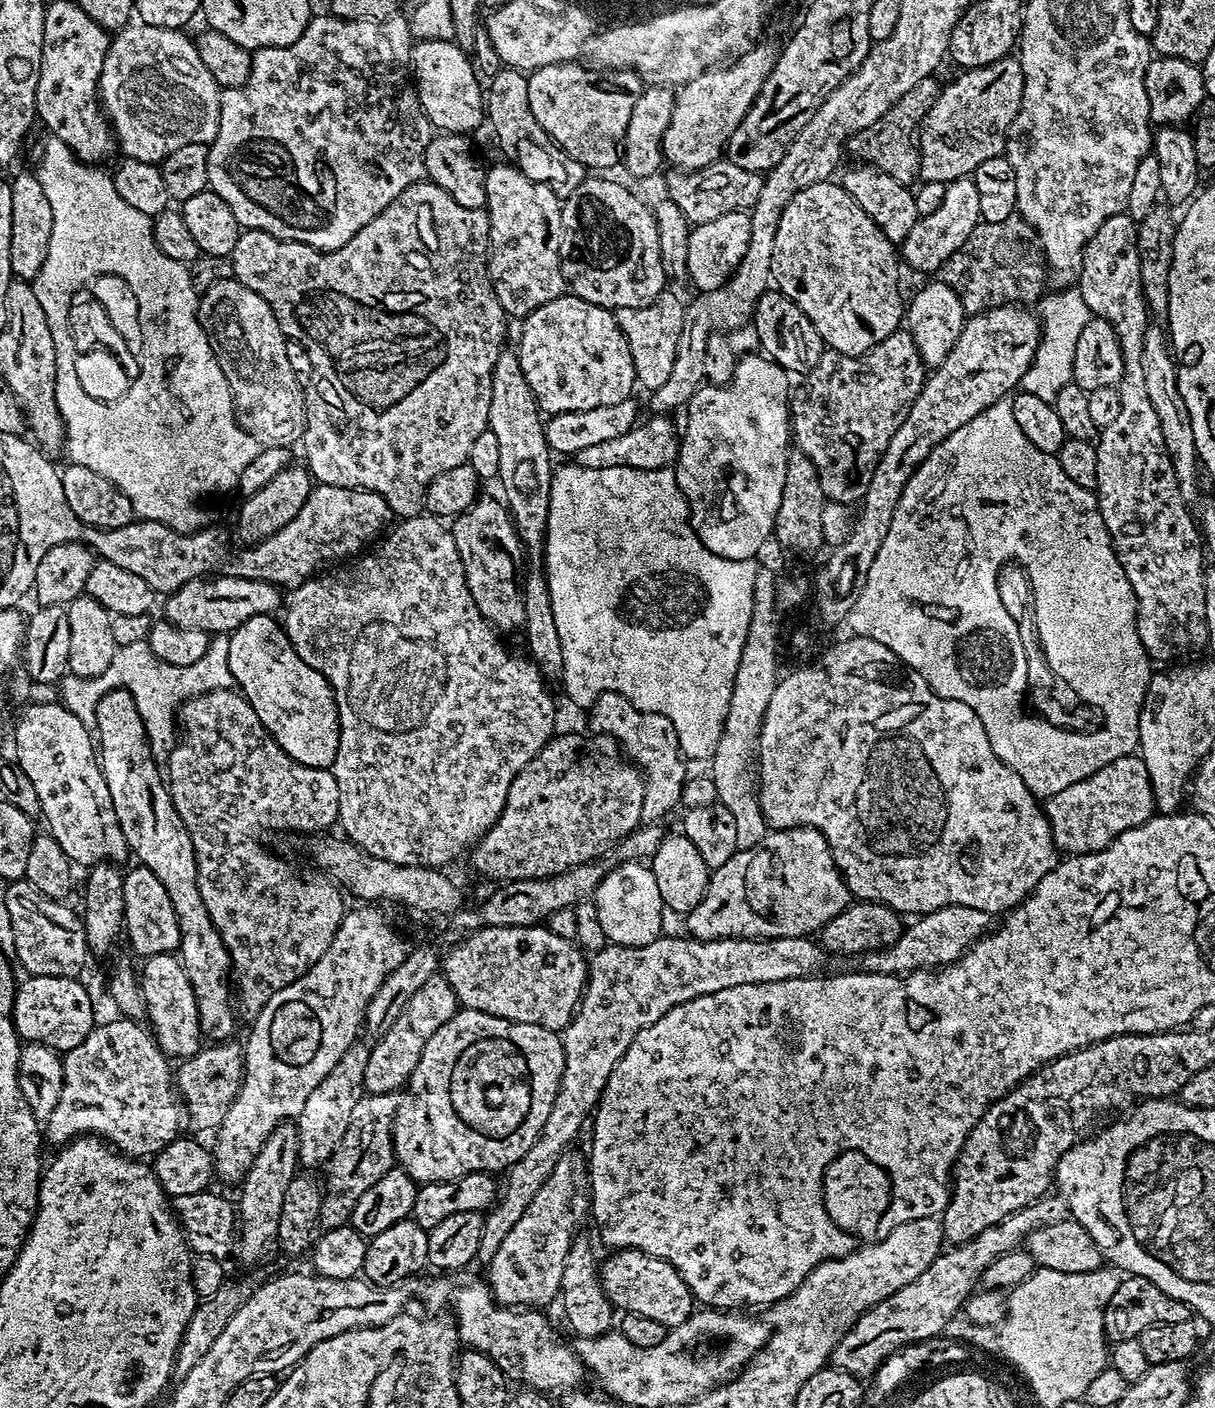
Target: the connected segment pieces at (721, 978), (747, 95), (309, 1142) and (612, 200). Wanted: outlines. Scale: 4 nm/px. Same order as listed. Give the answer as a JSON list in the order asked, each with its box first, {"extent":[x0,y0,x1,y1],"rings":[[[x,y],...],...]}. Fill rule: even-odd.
[{"extent":[478,934,776,1266],"rings":[[[664,934],[646,946],[609,943],[605,947],[596,957],[591,957],[584,994],[580,997],[576,1014],[562,1029],[564,1069],[550,1118],[546,1118],[546,1126],[542,1126],[534,1146],[530,1146],[530,1150],[507,1169],[508,1181],[502,1184],[498,1199],[484,1217],[478,1257],[481,1265],[487,1266],[494,1254],[498,1254],[502,1238],[506,1238],[506,1234],[514,1230],[518,1218],[526,1214],[530,1202],[534,1202],[538,1190],[542,1190],[554,1166],[558,1166],[560,1159],[571,1149],[568,1147],[579,1134],[580,1127],[589,1123],[614,1066],[641,1030],[658,1022],[658,1018],[674,1010],[674,1006],[690,1002],[695,996],[738,986],[736,980],[751,980],[757,984],[756,972],[772,972],[772,976],[776,976],[776,960],[772,960],[776,948],[756,948],[756,939],[750,939],[746,944],[719,944],[716,939],[698,940],[684,934]],[[736,960],[740,960],[744,976],[732,976],[732,972],[740,972]]]},{"extent":[664,44,777,169],"rings":[[[760,44],[735,62],[709,68],[698,78],[679,85],[670,126],[666,126],[664,135],[664,158],[673,169],[702,169],[725,155],[730,134],[734,134],[738,122],[750,110],[762,82],[776,64],[777,55],[777,49]]]},{"extent":[294,1058,366,1168],"rings":[[[338,1058],[338,1066],[314,1086],[310,1098],[306,1098],[306,1106],[302,1106],[302,1114],[296,1117],[294,1123],[298,1134],[297,1158],[301,1165],[316,1168],[327,1165],[334,1154],[338,1142],[342,1142],[342,1134],[346,1134],[346,1126],[350,1126],[350,1113],[354,1106],[366,1095],[364,1090],[364,1075],[366,1062],[364,1060],[343,1060]]]},{"extent":[560,178,665,308],"rings":[[[585,178],[574,190],[574,194],[563,197],[560,209],[562,218],[562,236],[560,238],[560,269],[564,283],[572,280],[568,288],[571,295],[580,296],[586,302],[597,304],[600,308],[641,308],[651,300],[660,297],[665,291],[664,260],[660,257],[662,243],[659,240],[658,226],[652,209],[634,198],[629,190],[615,182],[599,178]]]}]

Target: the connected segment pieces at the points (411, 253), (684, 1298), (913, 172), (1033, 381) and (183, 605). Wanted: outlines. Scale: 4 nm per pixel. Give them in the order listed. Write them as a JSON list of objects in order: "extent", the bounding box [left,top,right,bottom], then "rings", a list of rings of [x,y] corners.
[{"extent":[231,178,506,518],"rings":[[[427,178],[421,180],[418,184],[411,184],[406,190],[402,190],[402,194],[398,194],[398,198],[394,198],[394,202],[390,202],[390,206],[386,206],[386,210],[382,210],[372,221],[368,222],[366,226],[362,226],[362,230],[358,230],[354,234],[354,238],[350,238],[350,242],[346,242],[346,246],[338,246],[329,252],[322,252],[319,248],[315,248],[309,244],[303,244],[302,242],[280,240],[274,234],[263,232],[257,228],[241,231],[238,242],[234,246],[231,255],[235,279],[239,280],[242,286],[254,290],[254,294],[258,294],[262,297],[270,306],[270,310],[274,314],[278,326],[283,330],[285,337],[290,340],[302,342],[302,346],[310,354],[310,362],[312,363],[312,383],[310,385],[311,391],[309,391],[306,396],[308,413],[306,414],[306,422],[304,423],[302,445],[304,444],[304,456],[308,459],[308,461],[306,461],[306,467],[313,481],[319,482],[321,485],[364,489],[366,491],[376,492],[388,503],[393,517],[407,518],[421,515],[421,513],[425,511],[424,495],[426,494],[428,484],[431,480],[438,478],[438,474],[446,474],[446,470],[454,470],[454,466],[462,466],[468,463],[470,446],[474,446],[474,441],[477,440],[478,434],[489,431],[488,419],[490,418],[491,379],[494,378],[494,368],[498,356],[500,352],[505,351],[506,348],[506,313],[502,310],[502,302],[498,302],[498,294],[494,294],[492,280],[488,277],[488,258],[490,255],[490,245],[488,243],[489,234],[490,222],[488,221],[487,211],[485,211],[484,208],[461,206],[459,202],[454,202],[454,198],[450,198],[450,194],[446,194],[446,190],[442,190],[442,186],[432,183],[432,181]]]},{"extent":[600,1249,692,1328],"rings":[[[621,1249],[611,1254],[606,1262],[604,1260],[601,1263],[600,1271],[602,1286],[613,1307],[622,1312],[643,1314],[654,1322],[661,1322],[667,1328],[677,1328],[692,1315],[692,1290],[681,1271],[679,1274],[676,1270],[675,1263],[640,1249]]]},{"extent":[846,77,940,185],"rings":[[[928,77],[923,79],[918,86],[914,86],[914,89],[907,91],[873,125],[866,126],[865,129],[852,136],[846,145],[847,151],[854,152],[855,156],[860,159],[857,161],[890,174],[898,182],[913,185],[920,169],[919,153],[914,151],[914,137],[920,121],[935,102],[939,92],[940,86],[939,83],[936,84],[935,80],[935,77]]]},{"extent":[1019,286,1094,401],"rings":[[[1069,286],[1050,292],[1050,296],[1041,299],[1038,304],[1038,323],[1040,326],[1040,344],[1036,347],[1036,356],[1031,366],[1020,379],[1019,387],[1030,394],[1038,394],[1038,398],[1055,401],[1058,390],[1072,379],[1074,366],[1074,349],[1078,347],[1078,338],[1082,335],[1086,322],[1094,317],[1090,306],[1082,299],[1079,287]]]},{"extent":[163,576,282,634],"rings":[[[217,576],[186,582],[177,592],[167,593],[165,600],[168,601],[164,604],[163,619],[174,626],[193,628],[209,634],[230,634],[250,618],[272,616],[275,608],[281,607],[282,592],[270,581]]]}]

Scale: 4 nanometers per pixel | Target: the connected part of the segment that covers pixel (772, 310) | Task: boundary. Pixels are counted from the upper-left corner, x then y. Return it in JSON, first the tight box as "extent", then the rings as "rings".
{"extent":[751,290,825,374],"rings":[[[769,290],[762,294],[762,298],[758,298],[756,313],[753,314],[751,323],[756,324],[759,351],[789,374],[809,373],[825,352],[824,339],[822,334],[818,334],[818,330],[814,330],[814,322],[810,322],[810,318],[802,314],[800,307],[779,290]]]}

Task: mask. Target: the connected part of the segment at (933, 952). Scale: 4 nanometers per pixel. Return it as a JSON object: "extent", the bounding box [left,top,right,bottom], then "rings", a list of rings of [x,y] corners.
{"extent":[851,904,994,975],"rings":[[[947,904],[933,912],[923,913],[915,920],[905,927],[898,942],[886,948],[867,949],[851,959],[851,967],[864,973],[903,975],[955,963],[991,929],[994,916],[986,910],[974,910],[974,906]]]}

